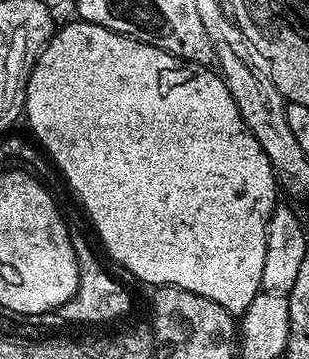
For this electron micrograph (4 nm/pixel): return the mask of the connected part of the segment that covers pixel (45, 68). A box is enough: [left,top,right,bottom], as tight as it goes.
[23,21,277,316]

